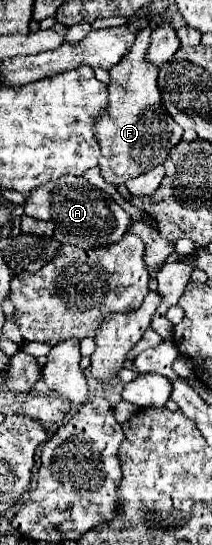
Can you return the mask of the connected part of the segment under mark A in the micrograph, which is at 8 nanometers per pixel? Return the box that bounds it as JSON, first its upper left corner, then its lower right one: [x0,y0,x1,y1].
[25,175,129,247]

